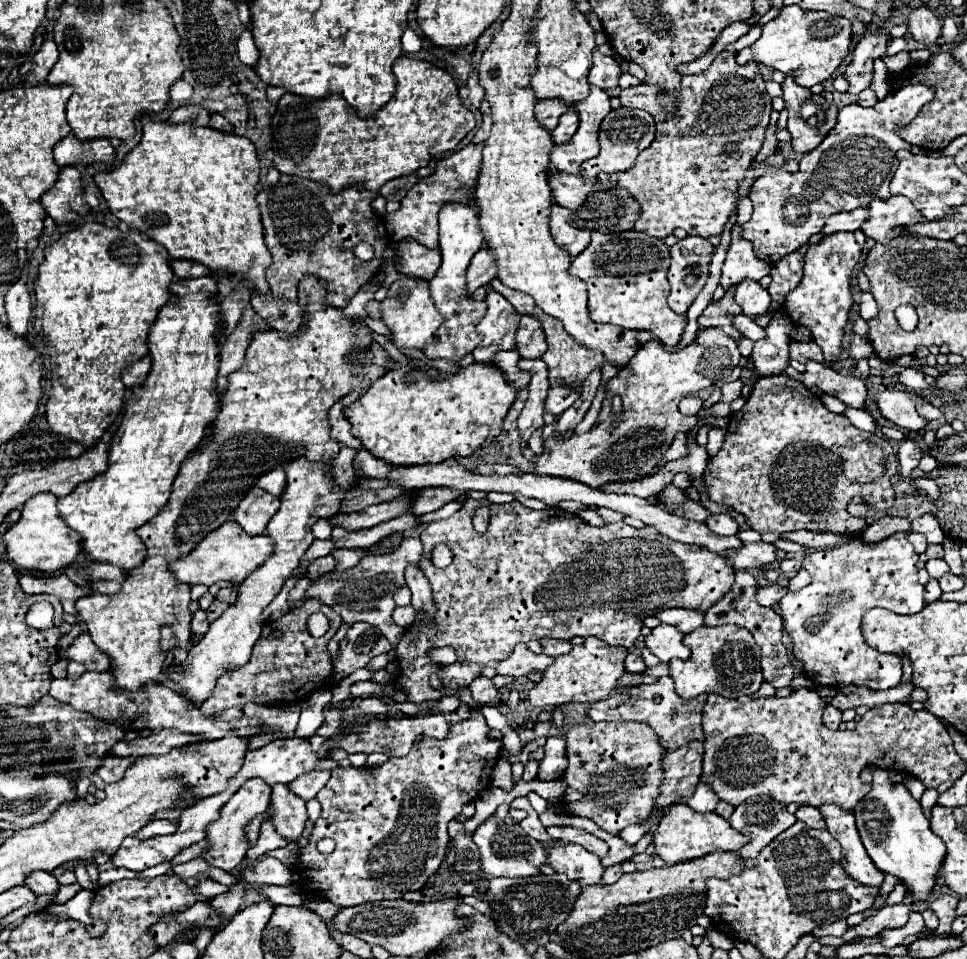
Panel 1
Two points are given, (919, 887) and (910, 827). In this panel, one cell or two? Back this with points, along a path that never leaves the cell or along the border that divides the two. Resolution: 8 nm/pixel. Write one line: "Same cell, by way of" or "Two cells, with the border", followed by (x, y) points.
Same cell, by way of (918, 856)

